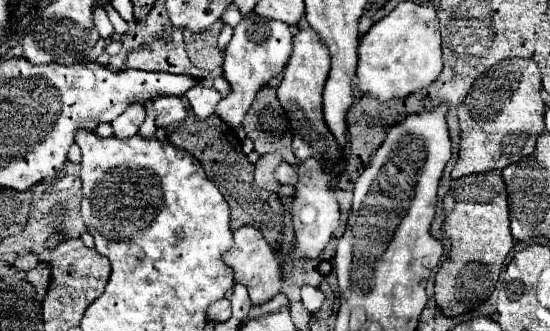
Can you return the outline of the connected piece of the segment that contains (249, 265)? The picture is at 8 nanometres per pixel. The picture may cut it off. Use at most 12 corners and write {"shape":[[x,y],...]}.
{"shape":[[257,228],[233,232],[225,262],[253,306],[283,288],[281,264]]}

